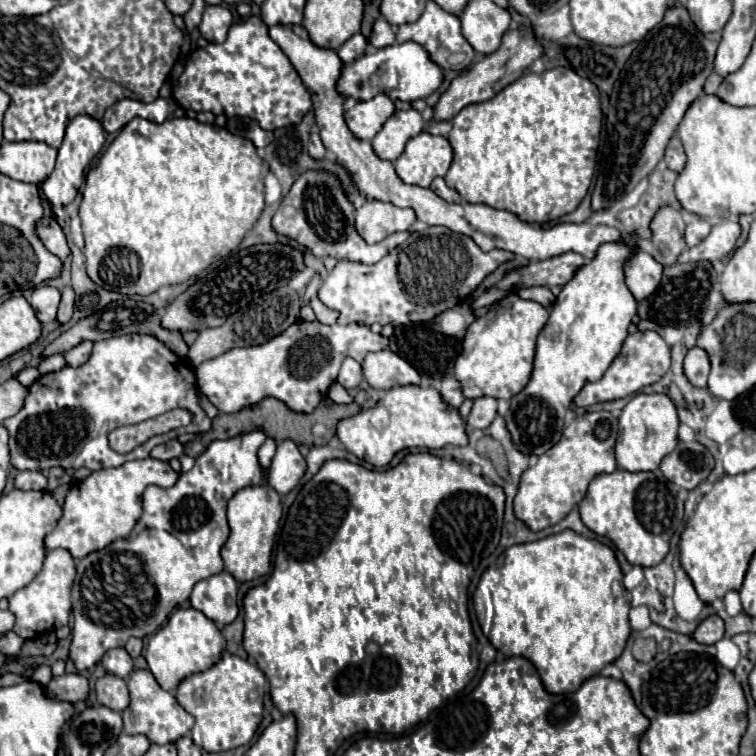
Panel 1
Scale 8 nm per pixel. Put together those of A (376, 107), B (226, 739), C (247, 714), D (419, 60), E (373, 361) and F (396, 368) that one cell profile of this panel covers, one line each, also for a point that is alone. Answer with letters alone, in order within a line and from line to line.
A
B C
D
E F

